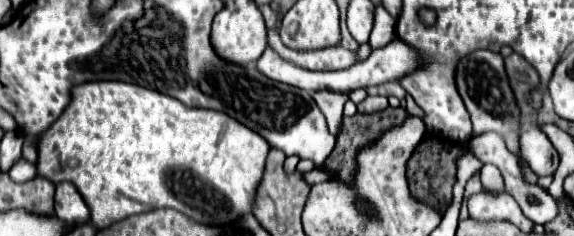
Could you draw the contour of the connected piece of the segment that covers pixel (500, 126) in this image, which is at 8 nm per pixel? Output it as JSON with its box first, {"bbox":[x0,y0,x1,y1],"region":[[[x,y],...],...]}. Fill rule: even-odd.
{"bbox":[456,50,538,184],"region":[[[478,50],[478,52],[470,54],[470,64],[468,64],[468,56],[462,58],[460,64],[458,64],[458,70],[456,70],[456,86],[458,86],[458,92],[460,92],[464,104],[470,112],[474,134],[498,132],[506,140],[508,150],[518,158],[524,180],[528,184],[538,184],[538,176],[520,158],[520,144],[518,144],[518,138],[520,138],[520,108],[516,104],[514,92],[510,88],[502,56],[494,54],[490,50]]]}

